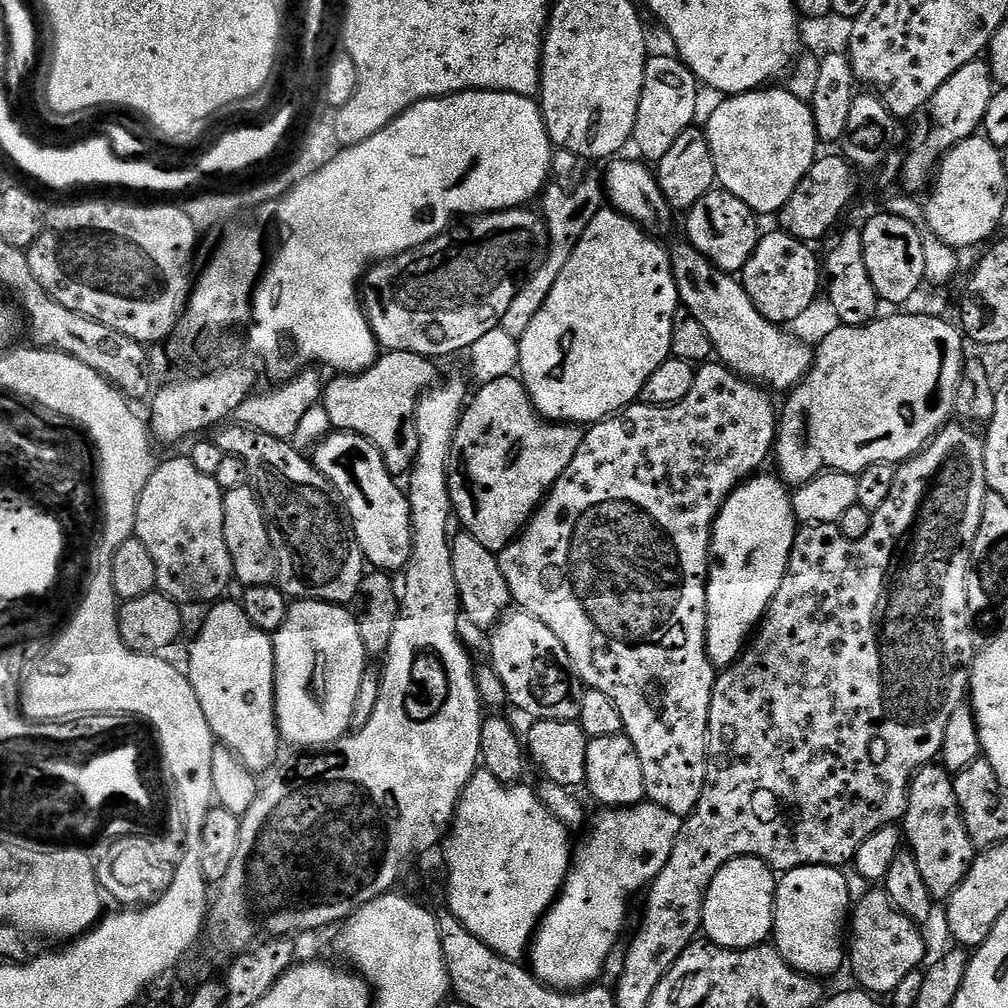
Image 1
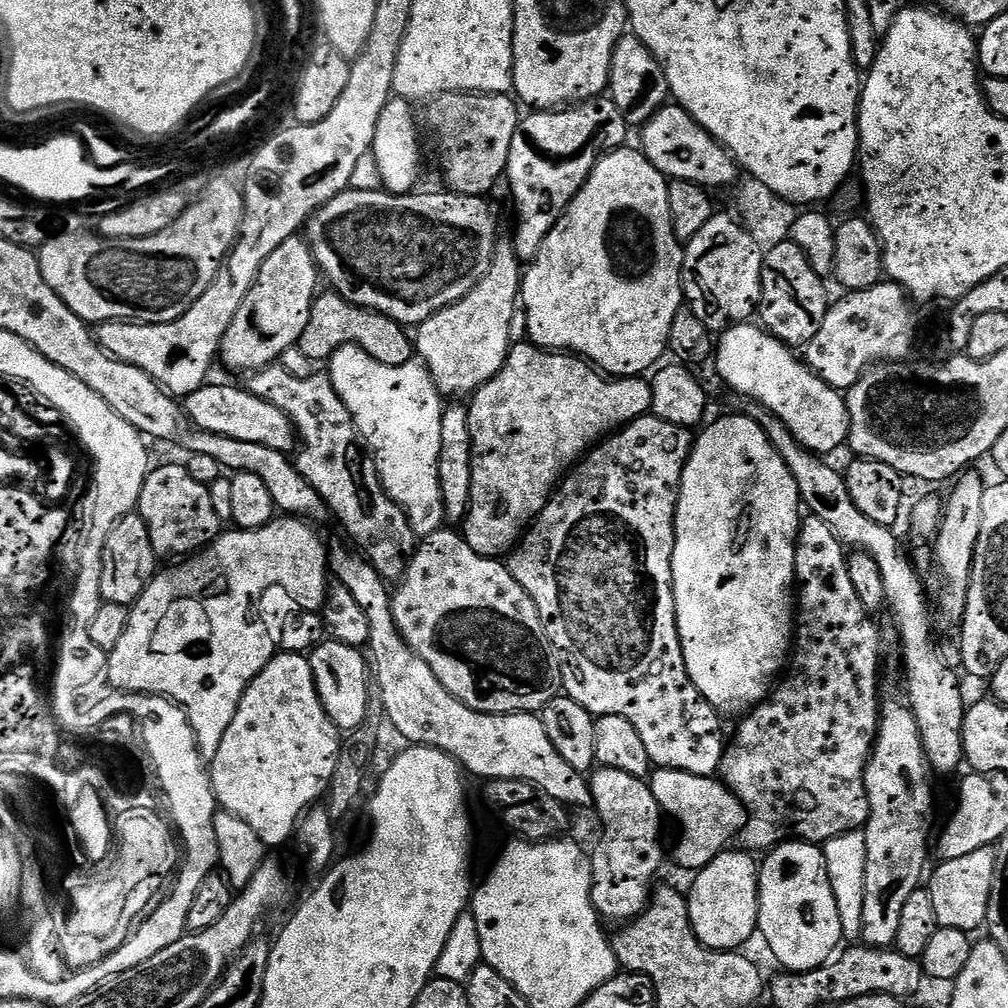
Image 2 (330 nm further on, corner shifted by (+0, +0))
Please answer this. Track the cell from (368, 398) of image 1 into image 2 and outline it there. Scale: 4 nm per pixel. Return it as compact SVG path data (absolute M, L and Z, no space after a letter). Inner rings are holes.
M331 290L321 291L312 302L310 322L306 322L306 330L302 330L302 338L298 345L301 352L308 360L331 360L339 348L347 344L357 344L363 352L370 354L378 362L386 366L402 366L413 363L414 340L406 333L405 325L382 315L381 312L372 312L369 308L359 308L346 302Z

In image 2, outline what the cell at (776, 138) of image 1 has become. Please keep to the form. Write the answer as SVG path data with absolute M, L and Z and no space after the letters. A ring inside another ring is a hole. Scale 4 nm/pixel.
M669 102L657 110L654 118L643 125L644 145L642 151L647 160L665 178L689 180L709 190L730 185L740 175L739 165L724 145L713 140L707 130L685 108Z

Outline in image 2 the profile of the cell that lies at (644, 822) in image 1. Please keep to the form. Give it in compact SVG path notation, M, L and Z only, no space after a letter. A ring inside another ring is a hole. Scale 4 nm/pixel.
M661 768L651 777L650 783L661 813L665 817L673 816L680 827L676 860L682 867L691 870L705 868L718 853L729 847L728 840L737 839L746 819L744 804L719 779Z

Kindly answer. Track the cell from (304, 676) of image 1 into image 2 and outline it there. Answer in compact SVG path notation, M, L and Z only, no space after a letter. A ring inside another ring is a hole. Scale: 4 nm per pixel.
M328 638L313 648L310 653L316 689L328 717L341 730L357 728L368 716L368 684L370 688L370 668L361 649L351 648L342 642Z

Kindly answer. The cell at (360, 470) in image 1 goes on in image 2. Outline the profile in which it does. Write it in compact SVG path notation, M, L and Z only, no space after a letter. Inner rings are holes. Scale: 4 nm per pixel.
M205 383L204 387L194 390L194 394L186 398L188 418L200 431L234 438L238 442L258 442L262 446L270 446L270 450L285 454L297 447L296 427L282 409L243 387L212 383Z

